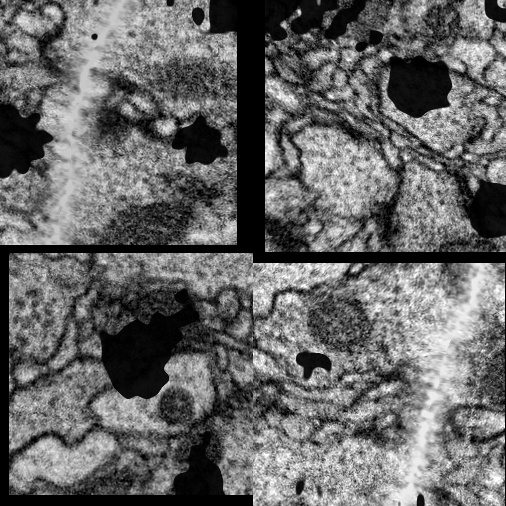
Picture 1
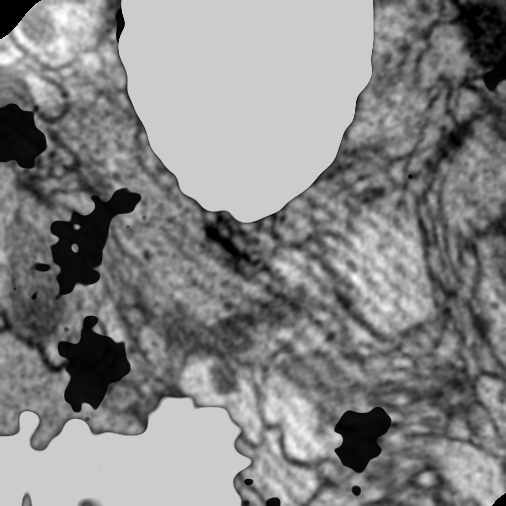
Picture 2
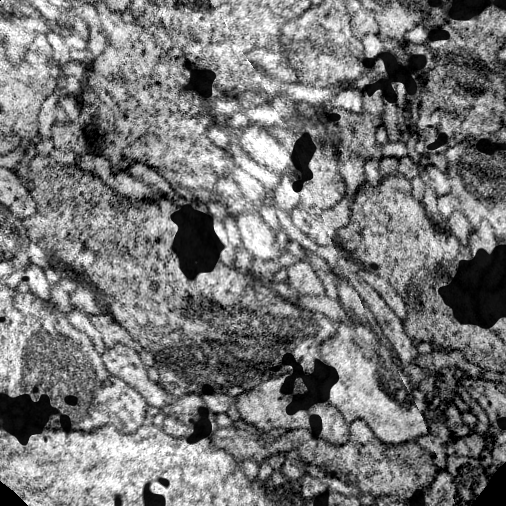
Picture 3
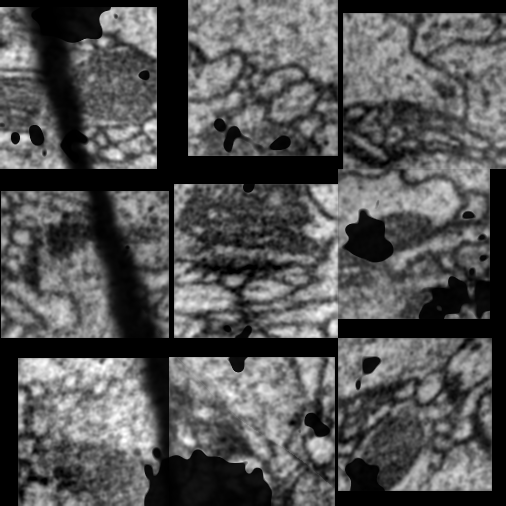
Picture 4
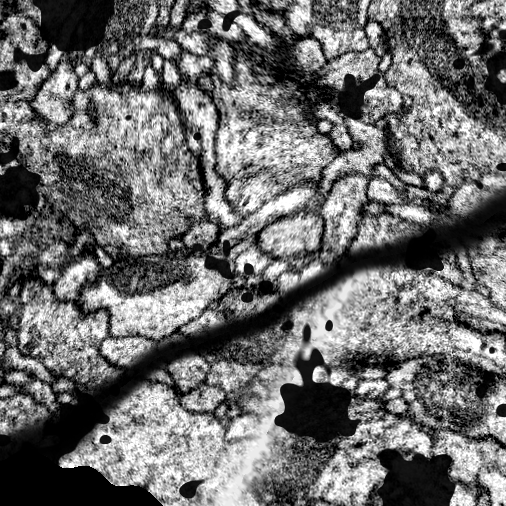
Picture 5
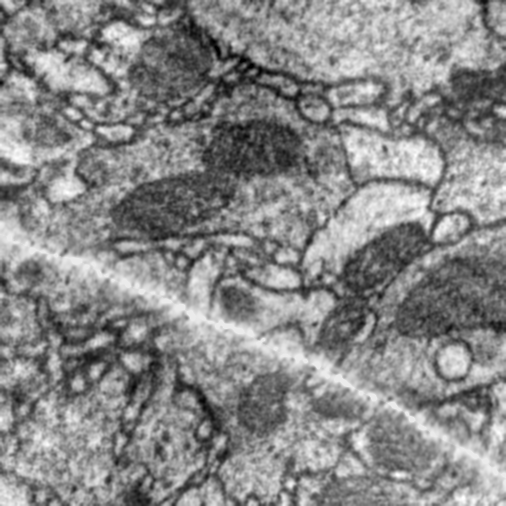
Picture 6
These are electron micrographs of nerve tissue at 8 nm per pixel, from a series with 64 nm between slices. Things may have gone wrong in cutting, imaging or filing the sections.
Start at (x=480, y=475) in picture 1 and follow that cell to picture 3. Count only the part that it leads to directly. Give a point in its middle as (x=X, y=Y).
(x=47, y=116)

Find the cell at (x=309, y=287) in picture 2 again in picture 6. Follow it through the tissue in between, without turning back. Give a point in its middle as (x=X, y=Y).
(x=282, y=278)

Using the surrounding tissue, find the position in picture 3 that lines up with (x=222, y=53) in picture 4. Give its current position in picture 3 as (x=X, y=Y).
(x=116, y=430)

